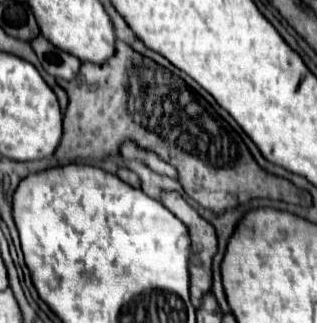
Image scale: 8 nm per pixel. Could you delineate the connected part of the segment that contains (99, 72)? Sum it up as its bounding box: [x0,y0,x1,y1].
[55,40,297,214]

